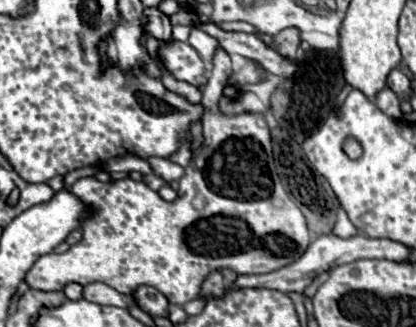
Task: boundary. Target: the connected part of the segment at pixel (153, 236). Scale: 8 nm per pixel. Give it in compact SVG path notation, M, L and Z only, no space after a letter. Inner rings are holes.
M217 49L213 67L207 73L207 87L203 89L203 143L195 149L185 175L179 181L179 197L171 203L161 199L153 189L141 181L119 179L119 181L99 181L97 177L79 179L69 191L79 197L91 213L81 221L83 239L69 247L69 251L57 255L47 253L35 261L27 271L25 281L33 289L41 291L61 291L67 283L75 281L89 285L95 281L107 283L117 289L129 301L141 285L151 285L159 289L171 303L183 305L197 297L203 279L209 271L219 271L223 267L237 271L239 275L261 275L281 269L291 261L299 259L309 247L309 229L299 207L287 197L273 161L273 141L267 121L259 113L239 113L225 115L219 109L223 97L223 85L231 75L231 57L227 51Z

